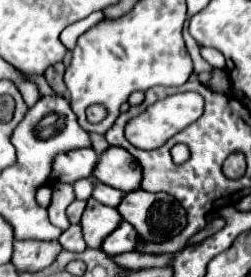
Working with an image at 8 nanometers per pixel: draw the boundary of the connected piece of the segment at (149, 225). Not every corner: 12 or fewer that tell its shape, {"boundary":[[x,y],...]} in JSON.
{"boundary":[[135,190],[117,206],[143,242],[167,242],[187,226],[171,194]]}

